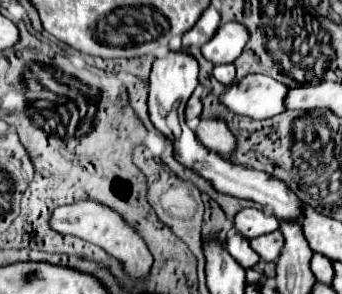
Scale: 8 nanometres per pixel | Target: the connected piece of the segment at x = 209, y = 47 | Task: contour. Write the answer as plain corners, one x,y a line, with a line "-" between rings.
225,22
219,26
215,38
201,48
201,52
213,64
231,64
241,56
247,38
247,26
241,22

